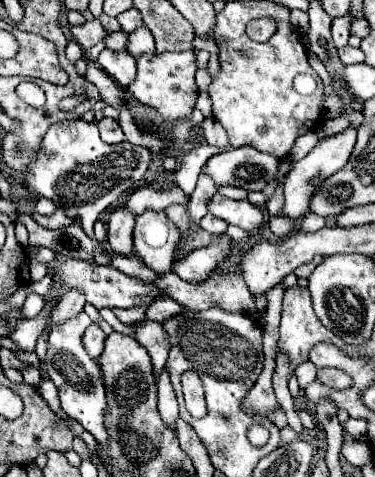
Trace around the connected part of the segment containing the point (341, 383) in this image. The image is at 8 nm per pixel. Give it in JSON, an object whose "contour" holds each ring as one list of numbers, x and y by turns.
{"contour":[[320,369,318,379,330,389,348,389,352,385,352,379,344,371,338,371,338,369]]}

